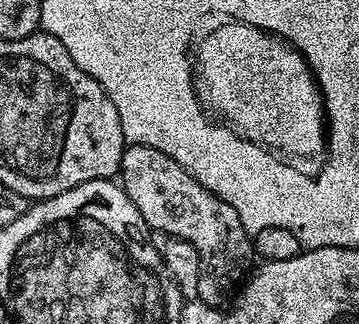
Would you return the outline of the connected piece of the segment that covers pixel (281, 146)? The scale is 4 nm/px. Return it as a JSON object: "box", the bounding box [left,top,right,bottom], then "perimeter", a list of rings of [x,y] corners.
{"box":[191,21,327,159],"perimeter":[[[236,21],[222,23],[225,24],[215,28],[195,47],[195,58],[191,63],[193,90],[197,92],[201,106],[232,128],[241,138],[250,139],[252,143],[258,143],[270,152],[280,153],[282,156],[294,155],[297,159],[309,159],[317,154],[320,156],[327,147],[325,100],[317,88],[313,71],[300,51],[292,43],[285,42],[261,27],[252,27]]]}

